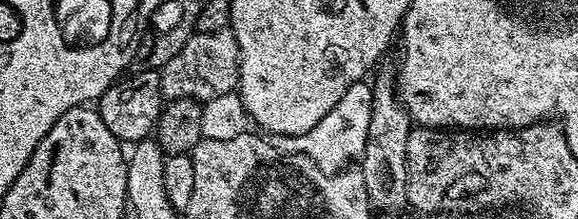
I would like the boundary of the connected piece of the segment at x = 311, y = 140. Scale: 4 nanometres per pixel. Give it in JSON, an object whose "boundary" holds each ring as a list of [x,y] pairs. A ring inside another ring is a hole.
{"boundary":[[[365,80],[351,84],[351,88],[343,92],[343,98],[339,100],[339,104],[335,104],[335,108],[331,108],[331,112],[327,112],[327,116],[323,116],[323,120],[315,124],[315,128],[302,134],[294,134],[288,139],[288,153],[305,154],[320,170],[330,172],[336,172],[356,163],[365,151],[372,107],[372,85]]]}

